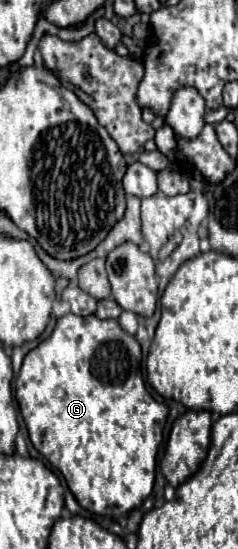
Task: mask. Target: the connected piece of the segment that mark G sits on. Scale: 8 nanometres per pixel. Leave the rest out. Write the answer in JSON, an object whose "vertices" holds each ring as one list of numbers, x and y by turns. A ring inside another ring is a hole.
{"vertices":[[64,314,62,318,56,320,56,326,52,330,52,334,42,340,34,350,30,350,24,356,22,362,22,370,16,378,16,400,20,406,20,414,26,422,28,428,28,436,34,444,34,448,48,458,48,462,60,470,60,474,66,478,66,484,70,488,70,492,76,496,76,500,80,502,82,508,94,512,94,514,102,514,102,516,110,516,110,518,120,518,124,514,128,514,130,510,134,510,136,506,140,506,152,492,154,486,154,472,156,472,156,456,158,456,158,446,162,442,162,428,166,424,166,416,168,416,168,406,158,404,146,390,144,386,144,378,140,372,140,344,136,342,134,336,130,336,126,330,122,330,122,326,118,324,118,320,108,318,102,320,96,314,90,316,76,316,76,314]]}

